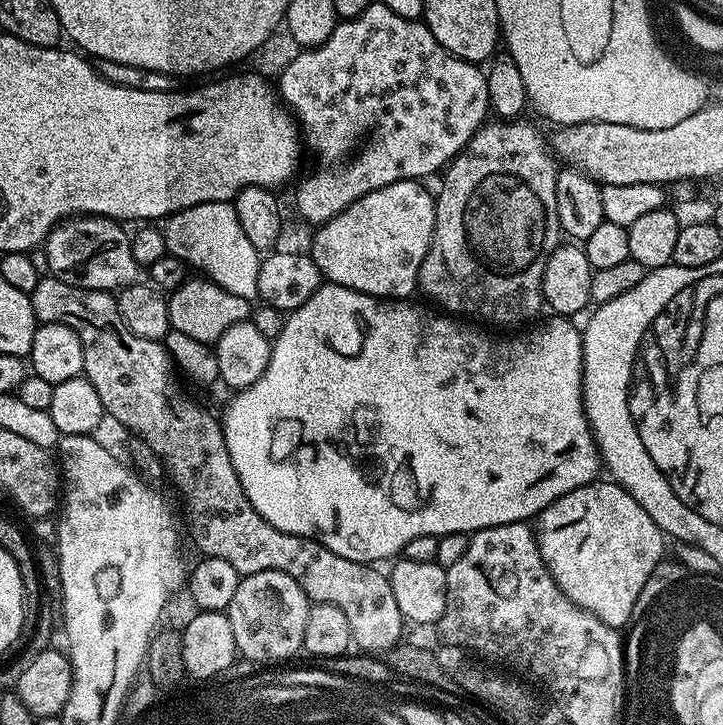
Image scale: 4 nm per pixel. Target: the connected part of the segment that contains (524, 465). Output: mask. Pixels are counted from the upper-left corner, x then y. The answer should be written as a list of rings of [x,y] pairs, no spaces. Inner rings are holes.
[[[327,282],[321,283],[320,289],[314,294],[310,294],[310,298],[306,298],[306,302],[302,302],[302,306],[298,306],[295,312],[287,313],[282,330],[278,333],[276,339],[271,341],[272,357],[266,366],[264,376],[258,378],[258,382],[251,384],[249,388],[233,395],[236,397],[229,402],[228,409],[225,410],[224,416],[222,415],[226,450],[230,450],[230,458],[234,462],[238,478],[242,482],[242,490],[246,494],[246,498],[250,498],[250,506],[254,506],[254,510],[258,510],[258,514],[262,514],[262,518],[266,518],[266,522],[270,522],[270,526],[295,536],[305,536],[311,540],[317,540],[322,546],[334,550],[334,554],[338,554],[342,558],[356,560],[359,564],[368,564],[369,562],[376,562],[372,560],[384,560],[387,556],[393,555],[392,557],[395,557],[397,554],[403,553],[406,542],[410,542],[410,538],[418,538],[419,536],[439,538],[451,532],[471,534],[480,531],[482,528],[493,528],[499,524],[518,524],[531,521],[531,516],[532,519],[539,517],[546,506],[550,506],[558,498],[570,494],[570,490],[578,490],[582,486],[593,483],[599,477],[596,475],[602,472],[600,450],[596,447],[592,425],[589,423],[588,413],[584,409],[584,338],[581,329],[579,327],[575,328],[571,319],[552,318],[548,328],[540,328],[537,332],[528,332],[521,340],[491,340],[488,336],[479,336],[476,332],[467,332],[466,329],[459,328],[455,324],[457,321],[451,315],[431,316],[430,313],[423,312],[422,309],[415,308],[414,305],[408,303],[412,302],[392,303],[379,296],[371,296],[370,294],[362,294],[358,290],[350,290],[346,286],[338,286]]]

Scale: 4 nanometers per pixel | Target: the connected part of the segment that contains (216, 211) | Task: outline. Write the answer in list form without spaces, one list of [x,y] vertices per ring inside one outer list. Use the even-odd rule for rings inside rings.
[[[222,200],[206,202],[173,212],[163,221],[162,231],[168,255],[183,261],[185,265],[193,264],[200,271],[197,273],[222,286],[222,290],[238,294],[238,298],[252,302],[259,297],[258,270],[262,256],[250,238],[246,238],[231,203]]]

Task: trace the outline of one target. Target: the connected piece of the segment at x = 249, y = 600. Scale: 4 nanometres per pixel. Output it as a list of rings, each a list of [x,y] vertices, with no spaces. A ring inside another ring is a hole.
[[[262,570],[258,574],[241,576],[226,609],[237,653],[256,664],[266,664],[262,666],[276,666],[279,660],[301,655],[309,607],[308,595],[290,574]]]

